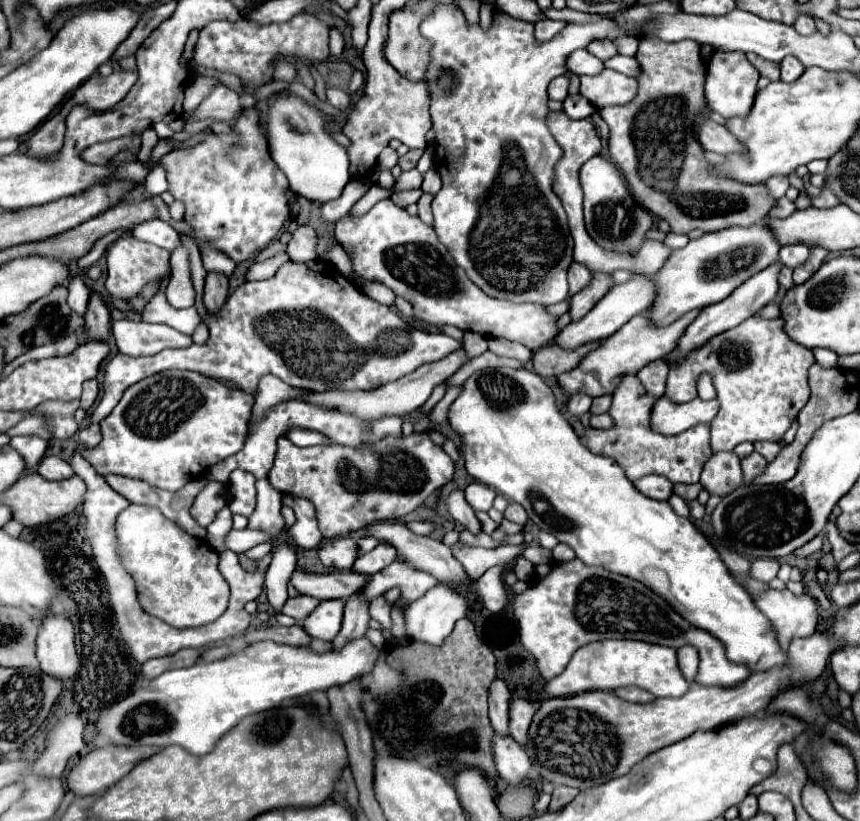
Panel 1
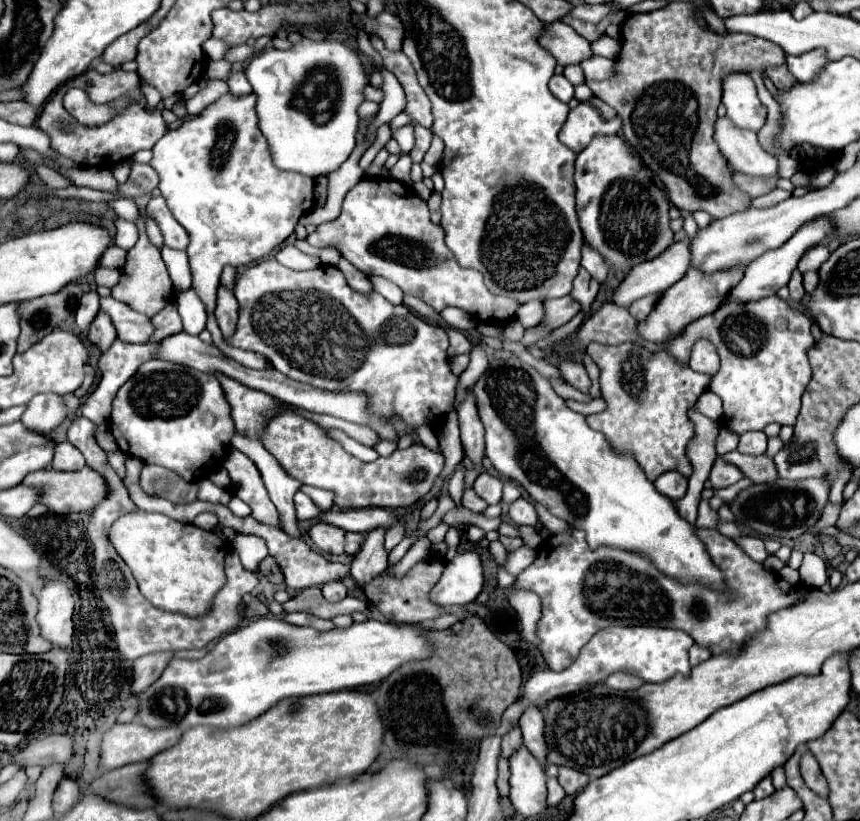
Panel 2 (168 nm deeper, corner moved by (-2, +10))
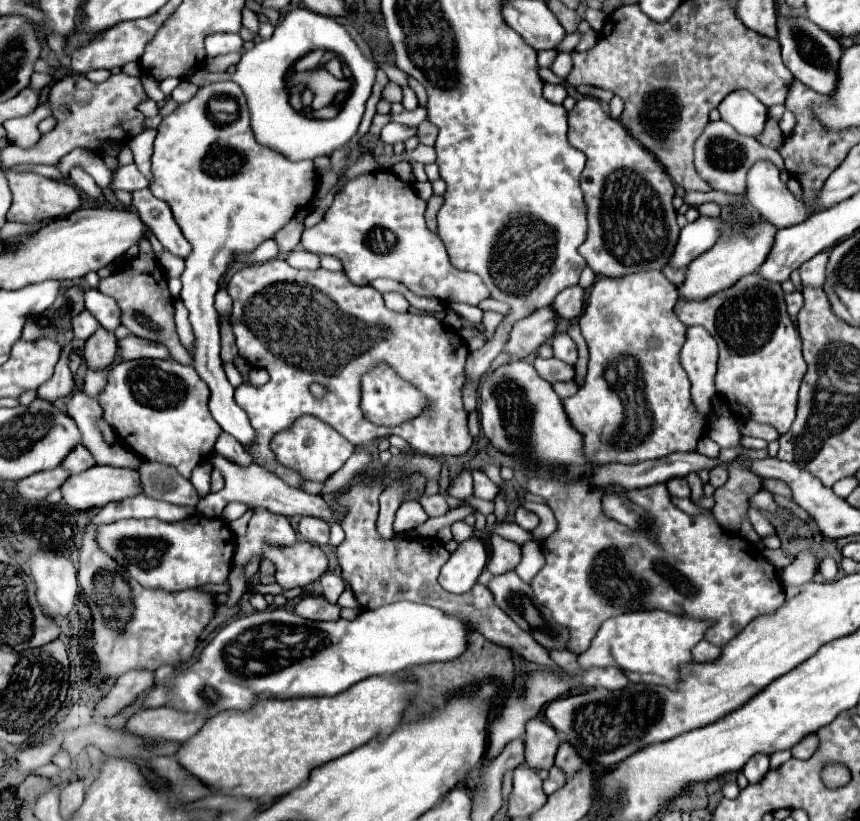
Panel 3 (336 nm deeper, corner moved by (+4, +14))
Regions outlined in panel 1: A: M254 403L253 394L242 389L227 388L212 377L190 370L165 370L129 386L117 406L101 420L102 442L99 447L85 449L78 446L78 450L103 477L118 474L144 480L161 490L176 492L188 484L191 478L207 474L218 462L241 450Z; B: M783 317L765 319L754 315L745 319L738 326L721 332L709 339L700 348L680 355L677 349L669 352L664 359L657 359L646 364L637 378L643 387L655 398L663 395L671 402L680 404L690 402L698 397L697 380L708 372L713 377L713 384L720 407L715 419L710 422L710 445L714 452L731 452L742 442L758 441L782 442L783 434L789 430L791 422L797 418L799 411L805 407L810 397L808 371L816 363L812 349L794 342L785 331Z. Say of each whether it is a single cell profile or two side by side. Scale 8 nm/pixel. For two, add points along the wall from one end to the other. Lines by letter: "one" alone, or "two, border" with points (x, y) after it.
A: one
B: two, border (664, 359), (668, 365), (664, 394)

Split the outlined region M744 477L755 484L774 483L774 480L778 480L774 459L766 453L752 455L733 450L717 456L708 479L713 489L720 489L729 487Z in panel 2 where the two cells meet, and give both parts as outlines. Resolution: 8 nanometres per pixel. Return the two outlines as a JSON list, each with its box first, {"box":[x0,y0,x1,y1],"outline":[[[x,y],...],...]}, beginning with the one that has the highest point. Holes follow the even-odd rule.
[{"box":[723,450,778,484],"outline":[[[737,450],[723,454],[725,461],[735,464],[743,472],[744,477],[749,478],[755,484],[774,483],[778,480],[774,459],[766,453],[760,455],[741,454]]]},{"box":[708,456,744,489],"outline":[[[717,456],[715,463],[711,467],[708,479],[711,481],[713,489],[726,488],[739,482],[741,478],[744,478],[743,472],[736,468],[735,464],[731,464],[722,458]]]}]

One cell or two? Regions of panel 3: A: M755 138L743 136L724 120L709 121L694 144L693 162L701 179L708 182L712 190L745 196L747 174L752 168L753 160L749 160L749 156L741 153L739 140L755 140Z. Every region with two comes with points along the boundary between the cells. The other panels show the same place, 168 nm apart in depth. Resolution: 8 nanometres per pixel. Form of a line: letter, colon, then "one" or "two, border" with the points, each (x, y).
A: one

